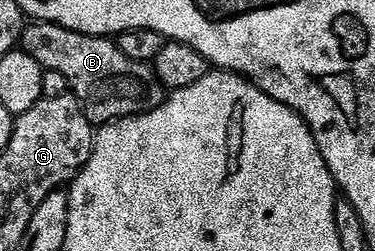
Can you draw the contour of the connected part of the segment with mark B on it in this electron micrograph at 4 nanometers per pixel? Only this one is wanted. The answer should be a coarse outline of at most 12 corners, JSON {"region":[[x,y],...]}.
{"region":[[24,25],[21,48],[61,72],[92,124],[165,101],[154,65],[110,37]]}

